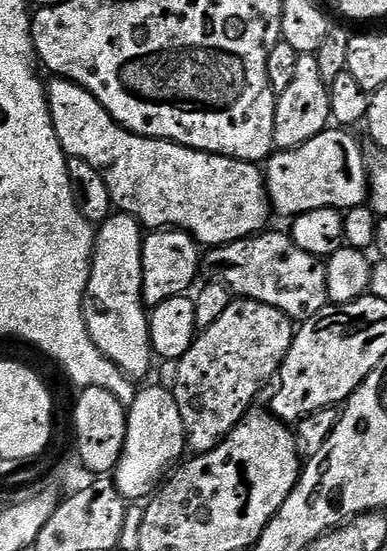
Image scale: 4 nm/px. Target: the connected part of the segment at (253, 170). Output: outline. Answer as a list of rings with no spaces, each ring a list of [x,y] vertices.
[[[53,78],[48,81],[45,97],[49,99],[51,122],[66,157],[83,158],[95,166],[107,182],[114,209],[137,219],[145,230],[180,230],[189,233],[198,245],[220,248],[236,240],[256,236],[270,227],[271,205],[265,189],[264,171],[248,160],[232,160],[220,152],[200,152],[172,140],[159,140],[127,131],[124,126],[92,96],[87,89],[70,80]]]

